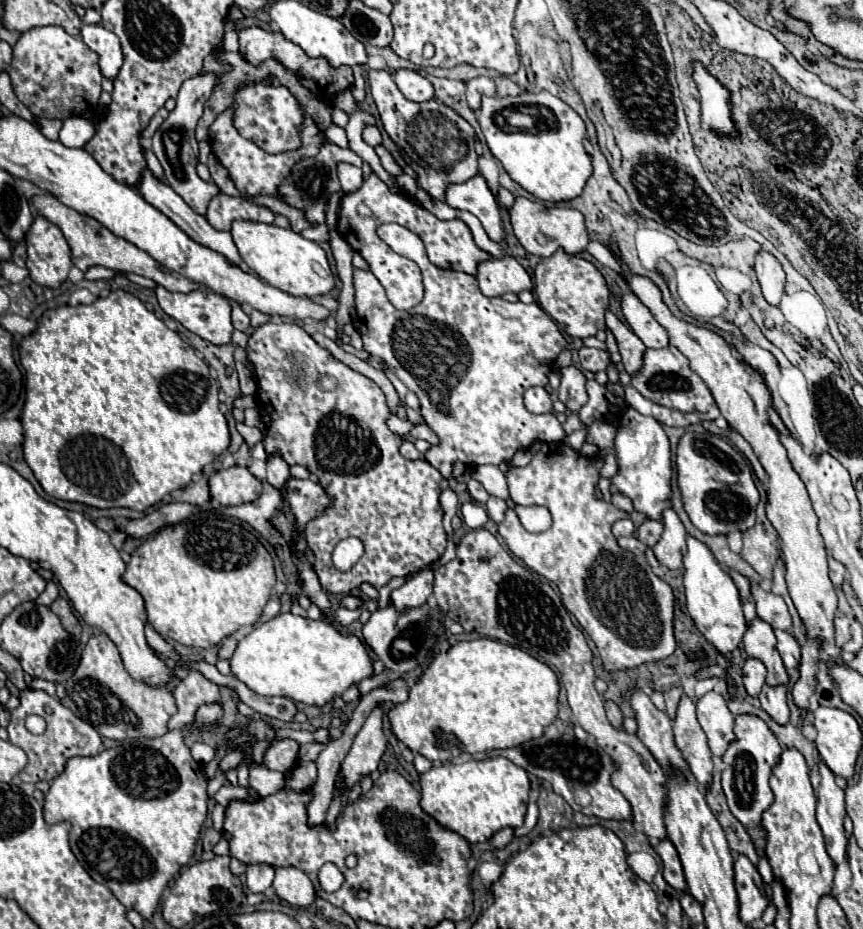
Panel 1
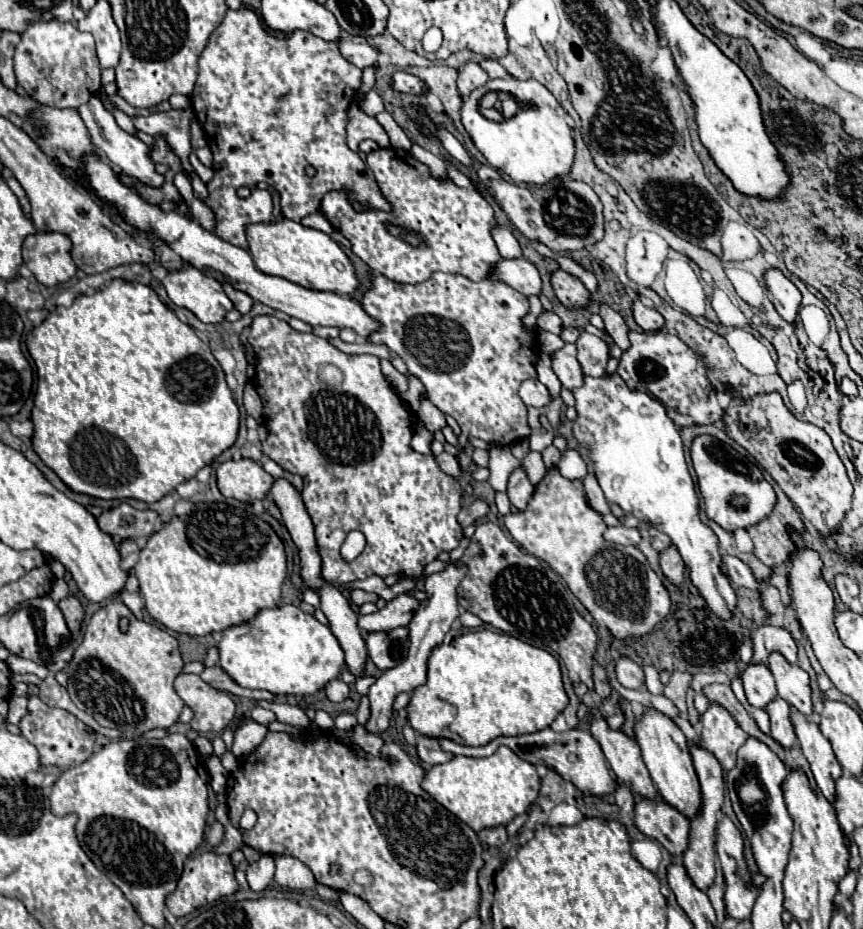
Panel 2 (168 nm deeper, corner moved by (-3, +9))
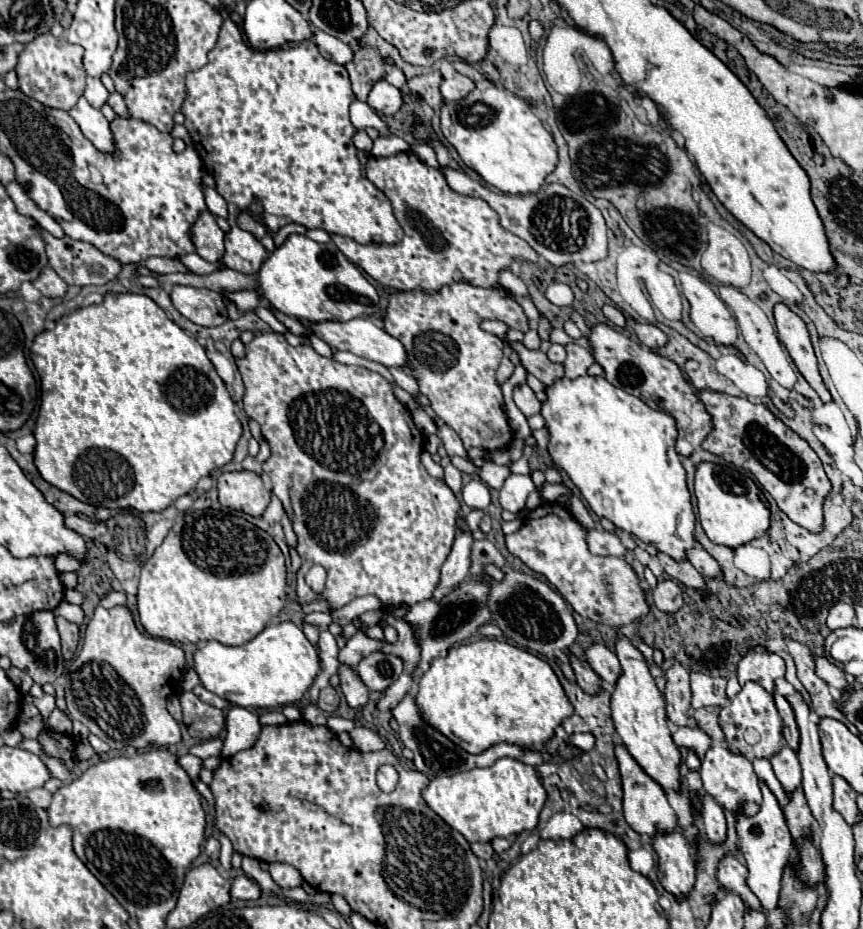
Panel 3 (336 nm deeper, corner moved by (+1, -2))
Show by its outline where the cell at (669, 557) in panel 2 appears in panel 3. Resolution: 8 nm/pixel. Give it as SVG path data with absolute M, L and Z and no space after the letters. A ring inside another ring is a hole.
M674 580L658 582L658 586L654 590L654 604L662 612L676 612L684 604L678 582L674 582Z

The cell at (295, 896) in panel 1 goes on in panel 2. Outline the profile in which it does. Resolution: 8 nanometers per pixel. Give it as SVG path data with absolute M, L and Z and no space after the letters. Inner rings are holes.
M274 855L274 863L276 863L274 881L278 885L296 889L296 891L314 889L316 879L314 879L312 871L300 859L290 857L290 855Z

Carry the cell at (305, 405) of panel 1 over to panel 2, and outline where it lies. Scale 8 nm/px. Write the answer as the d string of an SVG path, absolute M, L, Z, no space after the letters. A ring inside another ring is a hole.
M258 315L254 317L252 325L250 325L250 335L248 335L248 343L252 345L254 349L254 355L256 355L256 391L262 399L262 415L264 415L264 427L268 429L268 439L262 443L262 453L266 457L270 457L272 461L276 461L284 471L288 473L294 473L294 475L300 475L304 479L304 491L302 491L302 501L306 505L306 511L312 519L312 525L314 525L314 537L316 537L316 547L318 547L318 553L320 553L320 559L322 559L322 579L332 583L332 585L344 585L344 583L350 583L350 581L356 581L356 579L366 579L370 575L378 575L378 577L388 577L388 575L400 575L402 579L420 579L422 573L424 573L424 565L428 565L430 561L434 561L438 557L438 553L442 551L452 551L458 547L460 539L464 537L464 531L458 523L458 513L462 509L462 487L458 483L456 477L450 477L446 475L436 459L432 455L422 455L422 453L416 453L412 447L410 447L410 439L412 439L412 425L416 427L414 421L414 415L408 411L408 407L404 407L402 399L398 399L400 395L392 391L390 383L384 379L384 375L380 373L380 359L374 357L374 355L346 355L342 351L338 351L334 345L328 343L328 339L322 339L322 337L316 337L312 333L300 333L300 331L294 331L286 321L280 321L272 315ZM324 363L332 363L336 365L340 371L342 371L342 383L332 387L332 393L326 391L328 385L324 381L320 381L318 377L318 371ZM350 531L362 531L364 537L366 537L366 547L364 551L354 559L354 561L344 561L342 555L340 555L340 547L346 539L346 535Z

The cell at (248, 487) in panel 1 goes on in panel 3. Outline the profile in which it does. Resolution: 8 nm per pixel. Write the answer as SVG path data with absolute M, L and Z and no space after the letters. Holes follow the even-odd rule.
M224 472L218 476L218 500L226 508L262 516L270 504L270 492L254 472Z

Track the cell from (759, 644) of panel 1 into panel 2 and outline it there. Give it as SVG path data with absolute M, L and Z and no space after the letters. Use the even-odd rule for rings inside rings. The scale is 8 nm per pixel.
M774 653L770 657L770 671L776 679L778 695L786 699L790 705L794 705L800 713L810 715L812 713L812 689L810 689L810 677L806 671L802 671L798 665L790 665L780 653Z

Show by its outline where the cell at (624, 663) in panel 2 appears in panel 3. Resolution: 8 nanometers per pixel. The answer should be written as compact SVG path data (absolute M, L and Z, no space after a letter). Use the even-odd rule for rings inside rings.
M592 644L586 650L586 658L590 662L590 666L594 668L594 672L608 682L610 686L614 686L614 680L618 680L618 676L622 676L622 668L618 664L616 654L612 654L606 646L602 644Z

